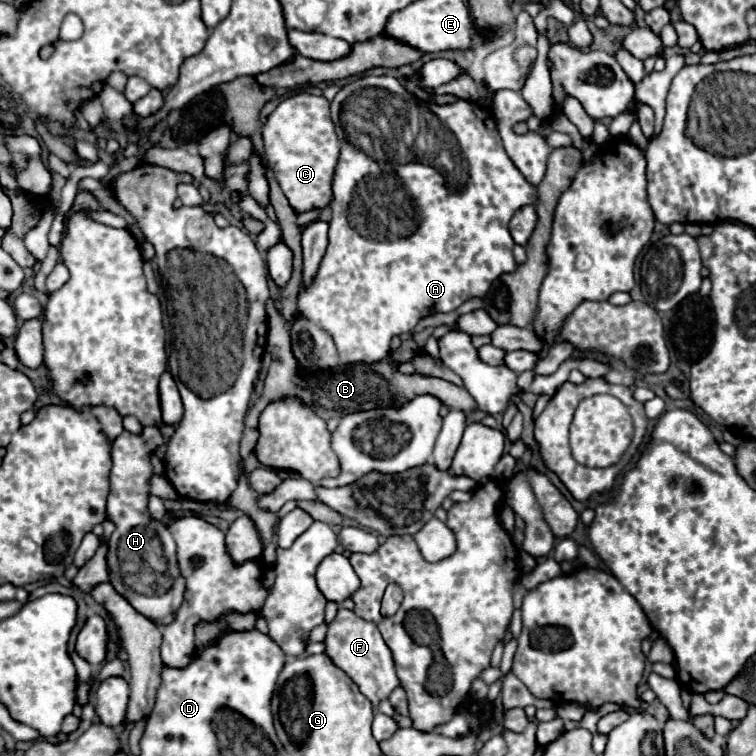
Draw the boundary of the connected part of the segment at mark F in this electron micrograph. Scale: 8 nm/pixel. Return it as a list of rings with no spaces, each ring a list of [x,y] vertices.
[[[344,607],[338,609],[336,619],[328,625],[328,635],[324,639],[326,643],[326,655],[342,669],[346,671],[352,681],[360,687],[360,691],[372,701],[376,707],[382,699],[388,699],[388,695],[400,685],[400,679],[396,679],[394,659],[390,647],[384,643],[378,627],[370,621],[360,619],[354,611],[348,611]]]

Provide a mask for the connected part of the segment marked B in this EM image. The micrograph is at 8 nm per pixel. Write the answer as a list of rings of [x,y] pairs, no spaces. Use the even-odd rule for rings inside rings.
[[[268,299],[268,303],[266,303],[266,315],[268,315],[266,351],[272,355],[272,365],[270,365],[268,377],[264,381],[264,393],[262,393],[264,401],[256,401],[256,405],[246,415],[246,431],[244,431],[244,439],[242,439],[242,447],[240,447],[242,457],[246,457],[248,453],[254,451],[256,439],[260,437],[260,433],[258,433],[260,411],[264,411],[264,407],[268,407],[268,403],[286,399],[288,395],[300,399],[308,409],[312,409],[322,419],[342,417],[342,415],[352,413],[352,411],[374,409],[374,407],[388,407],[388,405],[396,407],[396,405],[406,403],[408,399],[412,399],[416,395],[422,395],[422,393],[436,395],[438,399],[442,399],[444,405],[450,405],[452,409],[462,409],[462,411],[476,409],[476,401],[468,395],[468,391],[462,389],[462,387],[456,387],[454,383],[448,383],[448,381],[444,381],[440,377],[430,377],[430,375],[420,375],[420,373],[404,375],[404,373],[398,371],[400,361],[414,361],[414,357],[420,353],[420,347],[416,345],[414,339],[404,341],[400,345],[400,349],[392,351],[384,361],[372,363],[372,365],[362,365],[364,371],[350,369],[350,367],[348,369],[340,369],[338,367],[338,369],[312,371],[312,373],[308,373],[308,379],[304,379],[302,373],[300,373],[300,365],[296,363],[296,357],[292,355],[290,331],[286,329],[284,319],[282,319],[280,311],[274,307],[272,299]],[[372,381],[384,381],[384,383],[372,383]]]

